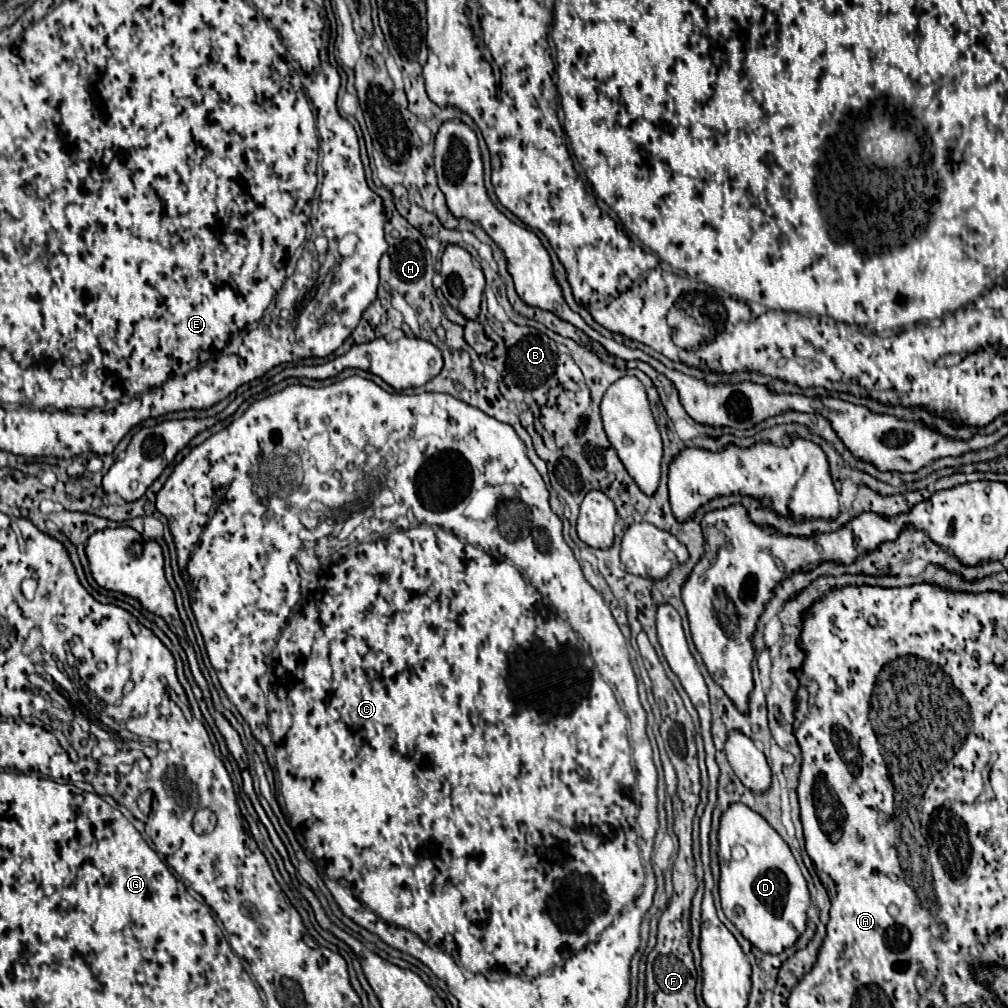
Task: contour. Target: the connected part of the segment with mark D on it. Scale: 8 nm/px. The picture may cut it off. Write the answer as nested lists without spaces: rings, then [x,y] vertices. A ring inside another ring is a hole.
[[[730,804],[718,830],[720,898],[726,918],[762,952],[780,954],[806,928],[810,894],[806,880],[782,836],[746,804]]]

